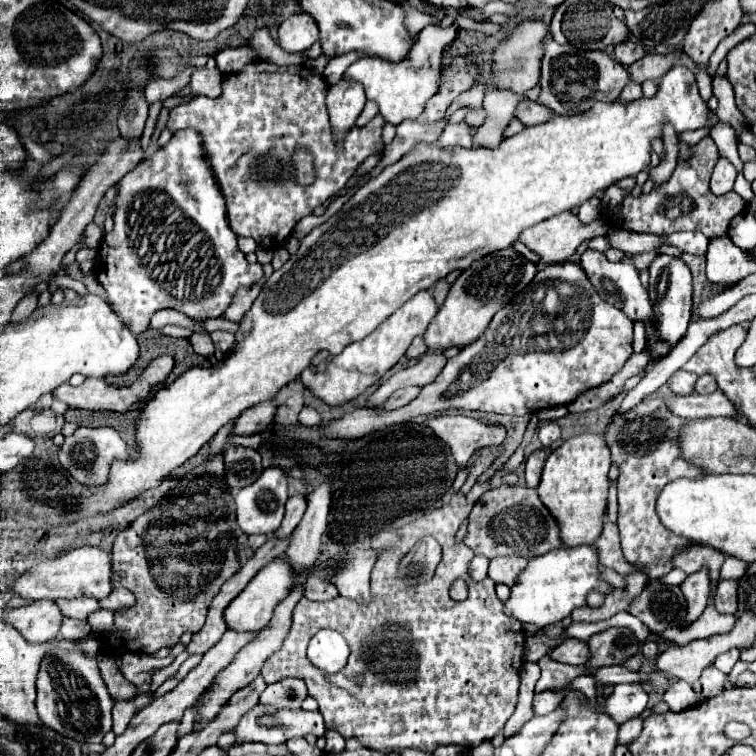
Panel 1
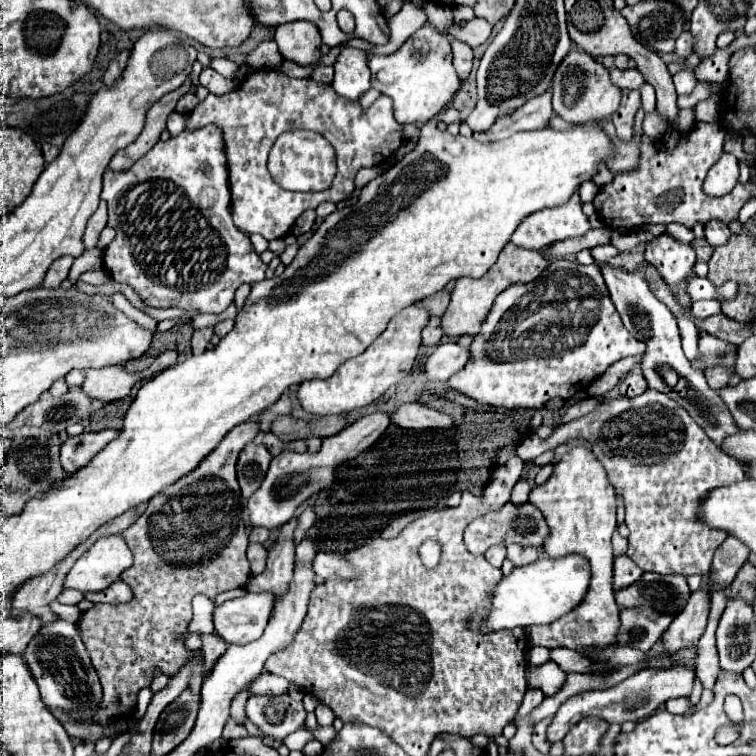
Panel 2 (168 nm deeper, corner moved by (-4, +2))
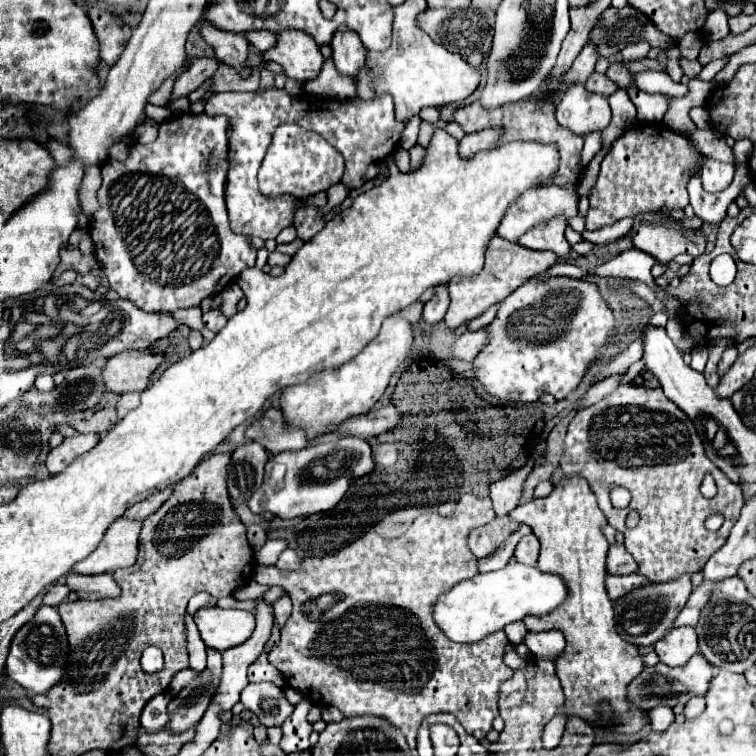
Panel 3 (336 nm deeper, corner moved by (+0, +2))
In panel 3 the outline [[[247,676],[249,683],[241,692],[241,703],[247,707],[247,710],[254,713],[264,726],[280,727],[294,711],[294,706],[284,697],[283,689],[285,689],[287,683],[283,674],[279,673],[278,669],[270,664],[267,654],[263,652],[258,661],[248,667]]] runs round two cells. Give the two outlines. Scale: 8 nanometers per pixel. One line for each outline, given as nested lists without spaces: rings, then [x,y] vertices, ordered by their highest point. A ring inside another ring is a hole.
[[[265,652],[261,653],[258,661],[254,662],[254,665],[248,667],[247,676],[249,683],[268,681],[276,684],[280,689],[285,689],[287,686],[283,674],[279,673],[278,669],[270,664]]]
[[[262,681],[256,683],[248,683],[241,692],[241,703],[247,707],[247,710],[254,713],[258,720],[264,726],[280,727],[286,718],[294,711],[294,706],[284,697],[285,692],[272,682]]]

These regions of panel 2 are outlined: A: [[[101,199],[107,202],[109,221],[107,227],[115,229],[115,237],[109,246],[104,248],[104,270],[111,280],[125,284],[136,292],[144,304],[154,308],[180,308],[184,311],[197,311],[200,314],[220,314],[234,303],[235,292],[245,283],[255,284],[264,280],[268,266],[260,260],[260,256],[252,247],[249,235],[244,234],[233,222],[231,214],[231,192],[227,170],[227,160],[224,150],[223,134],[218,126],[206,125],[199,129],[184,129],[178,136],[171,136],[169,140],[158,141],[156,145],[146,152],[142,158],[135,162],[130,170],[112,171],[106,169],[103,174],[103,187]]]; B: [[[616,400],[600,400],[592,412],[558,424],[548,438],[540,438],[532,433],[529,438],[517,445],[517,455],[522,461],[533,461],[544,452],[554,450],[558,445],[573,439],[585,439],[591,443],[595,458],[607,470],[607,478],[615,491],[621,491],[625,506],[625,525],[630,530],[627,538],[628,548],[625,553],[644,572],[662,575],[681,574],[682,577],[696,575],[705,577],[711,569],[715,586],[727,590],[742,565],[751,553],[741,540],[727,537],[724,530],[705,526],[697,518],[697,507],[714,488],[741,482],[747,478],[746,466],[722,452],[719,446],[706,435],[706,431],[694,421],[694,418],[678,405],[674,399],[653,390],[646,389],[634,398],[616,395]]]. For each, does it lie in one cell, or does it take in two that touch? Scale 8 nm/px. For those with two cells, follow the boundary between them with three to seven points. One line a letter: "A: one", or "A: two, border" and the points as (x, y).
A: one
B: two, border (727, 537), (713, 553), (711, 568)

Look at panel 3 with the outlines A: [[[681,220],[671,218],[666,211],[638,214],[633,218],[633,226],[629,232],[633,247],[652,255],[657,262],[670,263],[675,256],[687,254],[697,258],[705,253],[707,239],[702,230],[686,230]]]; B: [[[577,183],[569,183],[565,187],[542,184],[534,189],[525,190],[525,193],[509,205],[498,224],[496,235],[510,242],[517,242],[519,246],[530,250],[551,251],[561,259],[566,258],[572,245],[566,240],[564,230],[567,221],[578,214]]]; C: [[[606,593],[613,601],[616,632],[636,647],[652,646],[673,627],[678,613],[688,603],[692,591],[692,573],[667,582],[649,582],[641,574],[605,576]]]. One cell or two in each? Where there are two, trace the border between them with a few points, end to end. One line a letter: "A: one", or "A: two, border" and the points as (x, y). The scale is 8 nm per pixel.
A: one
B: two, border (566, 221), (561, 216), (555, 216), (528, 229), (517, 241)
C: two, border (649, 582), (631, 589), (613, 601)

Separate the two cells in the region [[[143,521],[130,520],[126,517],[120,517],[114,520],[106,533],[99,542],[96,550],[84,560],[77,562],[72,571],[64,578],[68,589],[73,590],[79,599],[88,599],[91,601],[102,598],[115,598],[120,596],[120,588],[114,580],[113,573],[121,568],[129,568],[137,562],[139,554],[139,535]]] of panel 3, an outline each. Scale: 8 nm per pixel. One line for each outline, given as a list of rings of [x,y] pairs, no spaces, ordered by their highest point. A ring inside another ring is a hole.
[[[126,517],[114,520],[96,550],[77,562],[71,572],[86,575],[104,574],[131,567],[138,559],[142,525],[143,521]]]
[[[70,571],[64,581],[68,589],[76,592],[79,599],[94,601],[102,598],[115,598],[121,593],[113,573],[86,575]]]

